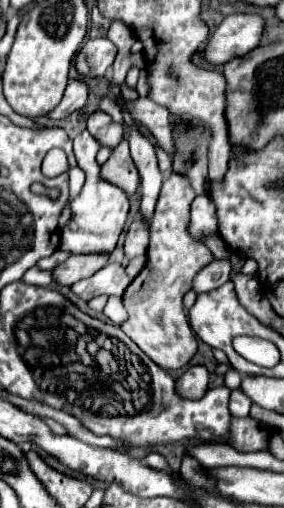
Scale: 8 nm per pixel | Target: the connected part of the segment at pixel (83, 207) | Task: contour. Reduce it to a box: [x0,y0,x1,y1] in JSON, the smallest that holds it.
[59,131,129,253]

